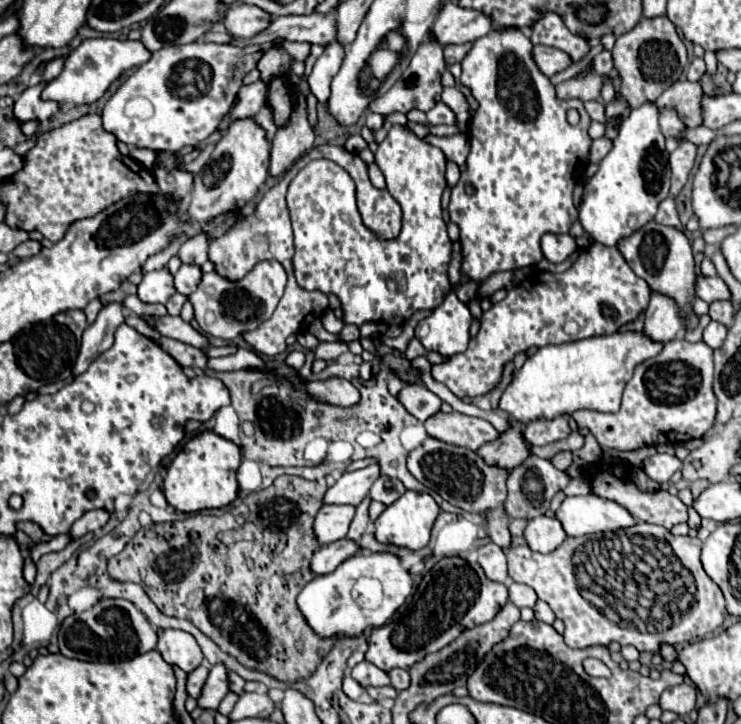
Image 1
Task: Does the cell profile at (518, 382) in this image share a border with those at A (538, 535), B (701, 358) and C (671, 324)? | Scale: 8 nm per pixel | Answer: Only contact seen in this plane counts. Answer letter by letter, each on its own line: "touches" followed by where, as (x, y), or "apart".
A: apart
B: touches (623, 389)
C: touches (650, 340)

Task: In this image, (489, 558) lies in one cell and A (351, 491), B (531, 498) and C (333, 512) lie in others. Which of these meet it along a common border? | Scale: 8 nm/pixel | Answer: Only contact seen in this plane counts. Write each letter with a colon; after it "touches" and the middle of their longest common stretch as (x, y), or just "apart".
A: apart
B: apart
C: apart

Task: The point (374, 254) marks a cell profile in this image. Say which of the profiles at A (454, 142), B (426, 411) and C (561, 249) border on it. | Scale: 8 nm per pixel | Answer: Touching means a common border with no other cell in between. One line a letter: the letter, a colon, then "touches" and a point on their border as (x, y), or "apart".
A: touches (436, 146)
B: apart
C: apart

